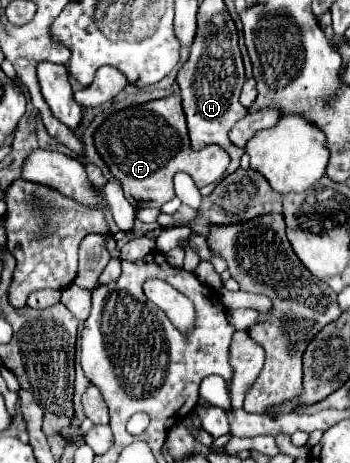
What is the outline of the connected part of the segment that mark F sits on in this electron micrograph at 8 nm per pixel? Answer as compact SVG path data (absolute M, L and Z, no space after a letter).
M171 94L167 98L143 102L129 106L125 110L117 110L105 118L105 122L93 134L95 150L105 160L113 178L125 186L125 196L135 204L161 208L165 202L173 198L173 176L183 170L191 174L199 188L219 180L225 174L229 163L229 155L217 145L210 145L203 150L193 150L189 144L187 122L181 108L181 96Z

